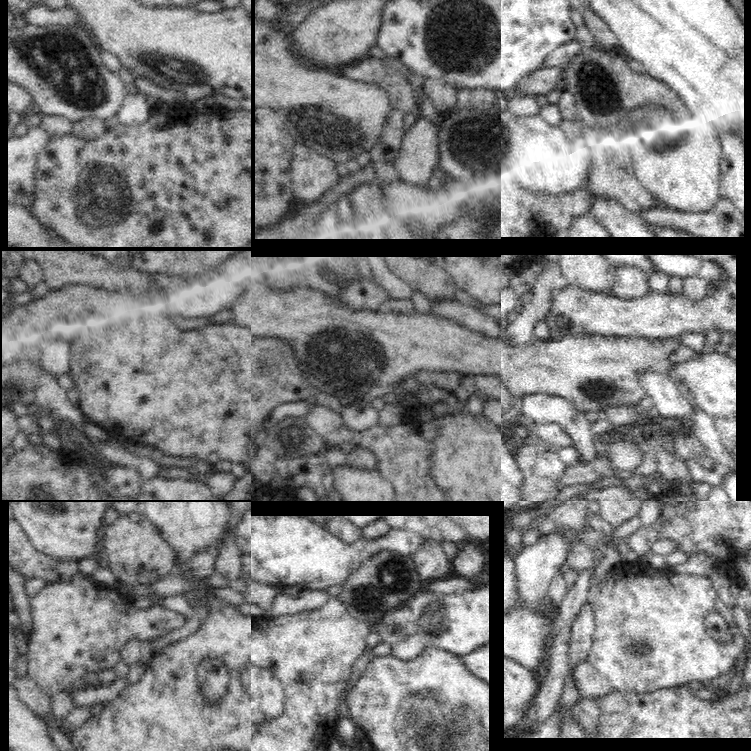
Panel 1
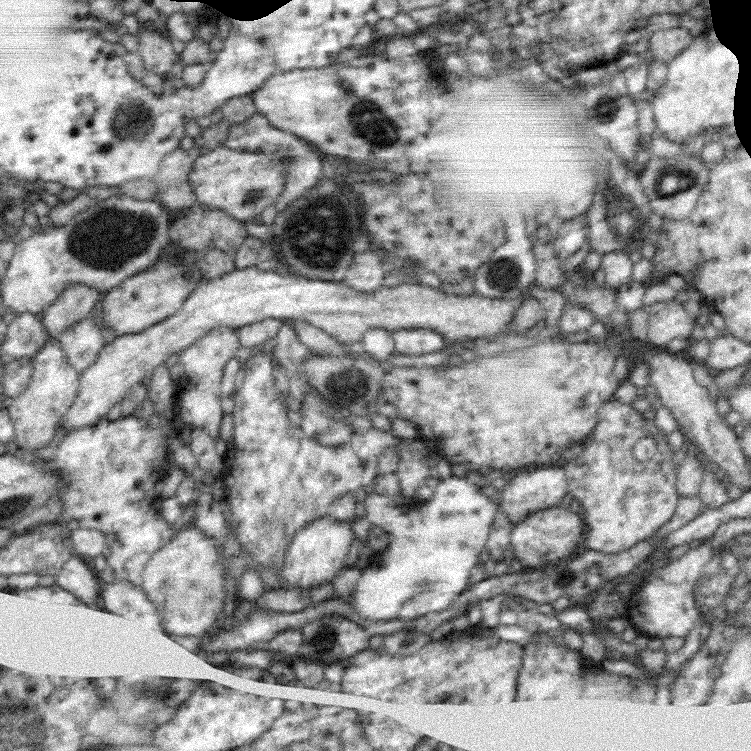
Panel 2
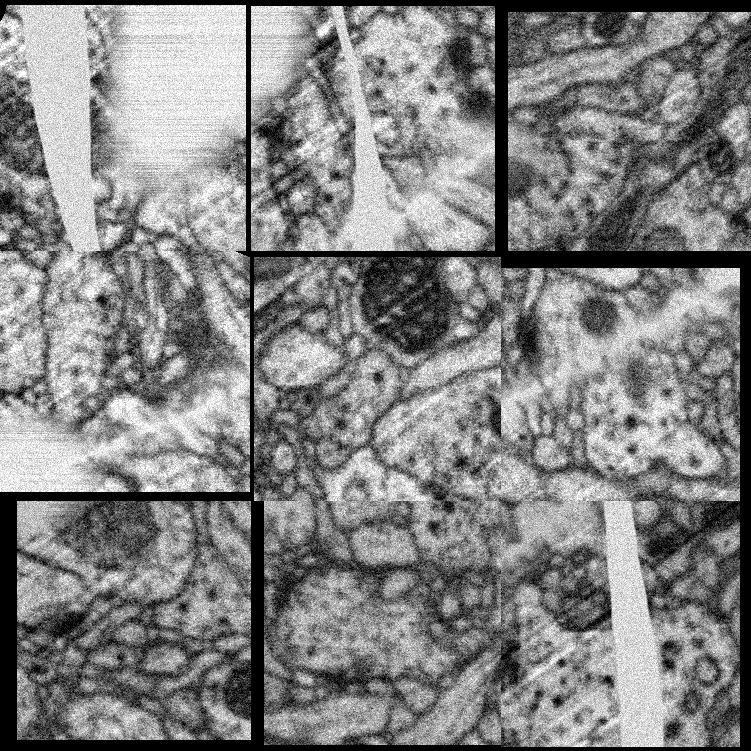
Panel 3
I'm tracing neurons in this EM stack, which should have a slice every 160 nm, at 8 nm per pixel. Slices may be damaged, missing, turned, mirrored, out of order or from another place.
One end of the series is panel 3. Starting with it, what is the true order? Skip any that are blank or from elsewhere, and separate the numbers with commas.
3, 2, 1

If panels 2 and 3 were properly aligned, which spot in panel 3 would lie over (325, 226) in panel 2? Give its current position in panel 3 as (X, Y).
(420, 305)

